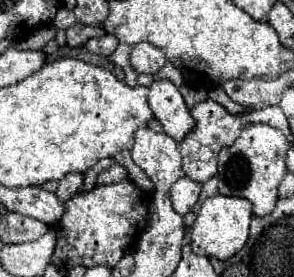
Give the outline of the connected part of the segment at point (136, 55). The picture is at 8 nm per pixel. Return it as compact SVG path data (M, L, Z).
M148 42L134 44L130 60L136 72L146 72L146 74L156 74L166 64L166 56L162 54L162 50Z

